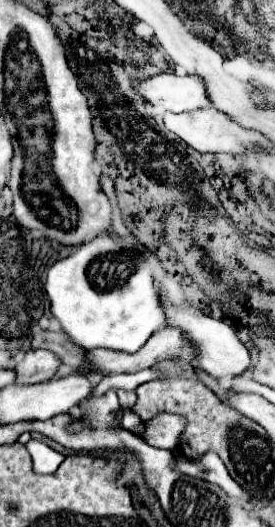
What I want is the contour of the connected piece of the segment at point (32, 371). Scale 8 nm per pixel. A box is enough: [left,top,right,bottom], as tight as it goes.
[16,348,62,384]

